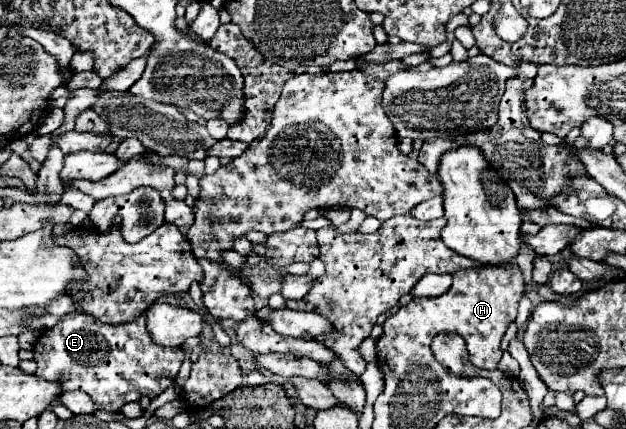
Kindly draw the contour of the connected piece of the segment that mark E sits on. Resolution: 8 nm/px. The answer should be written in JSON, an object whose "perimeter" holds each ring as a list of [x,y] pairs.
{"perimeter":[[[70,312],[56,326],[48,328],[34,346],[34,360],[38,364],[38,370],[36,370],[38,376],[42,376],[46,380],[62,380],[64,392],[82,390],[94,400],[96,408],[104,408],[110,412],[118,412],[124,404],[138,402],[142,396],[156,398],[158,394],[162,394],[174,382],[174,378],[184,362],[184,356],[186,354],[182,348],[158,346],[150,340],[144,314],[138,316],[138,320],[134,320],[130,324],[112,326],[112,324],[102,324],[102,322],[94,320],[92,316],[86,316],[80,312]]]}

